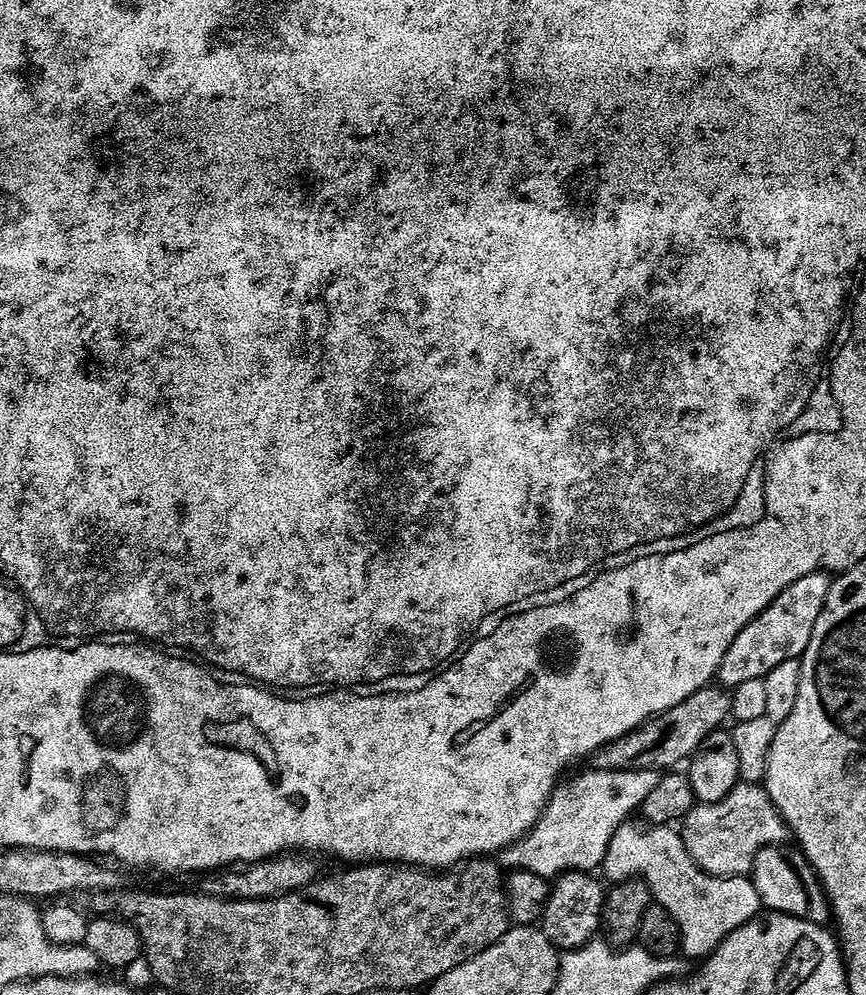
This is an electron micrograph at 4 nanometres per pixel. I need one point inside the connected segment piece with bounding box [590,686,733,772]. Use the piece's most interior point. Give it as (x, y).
(667, 739)

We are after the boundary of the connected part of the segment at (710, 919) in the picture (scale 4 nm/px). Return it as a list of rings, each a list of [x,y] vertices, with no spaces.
[[[625,822],[610,838],[602,872],[612,882],[636,877],[646,881],[653,901],[670,910],[674,922],[678,922],[683,955],[693,956],[696,962],[703,961],[732,929],[761,915],[758,890],[748,876],[712,876],[692,863],[684,837],[675,827],[652,826],[640,836],[639,826],[632,823]]]

